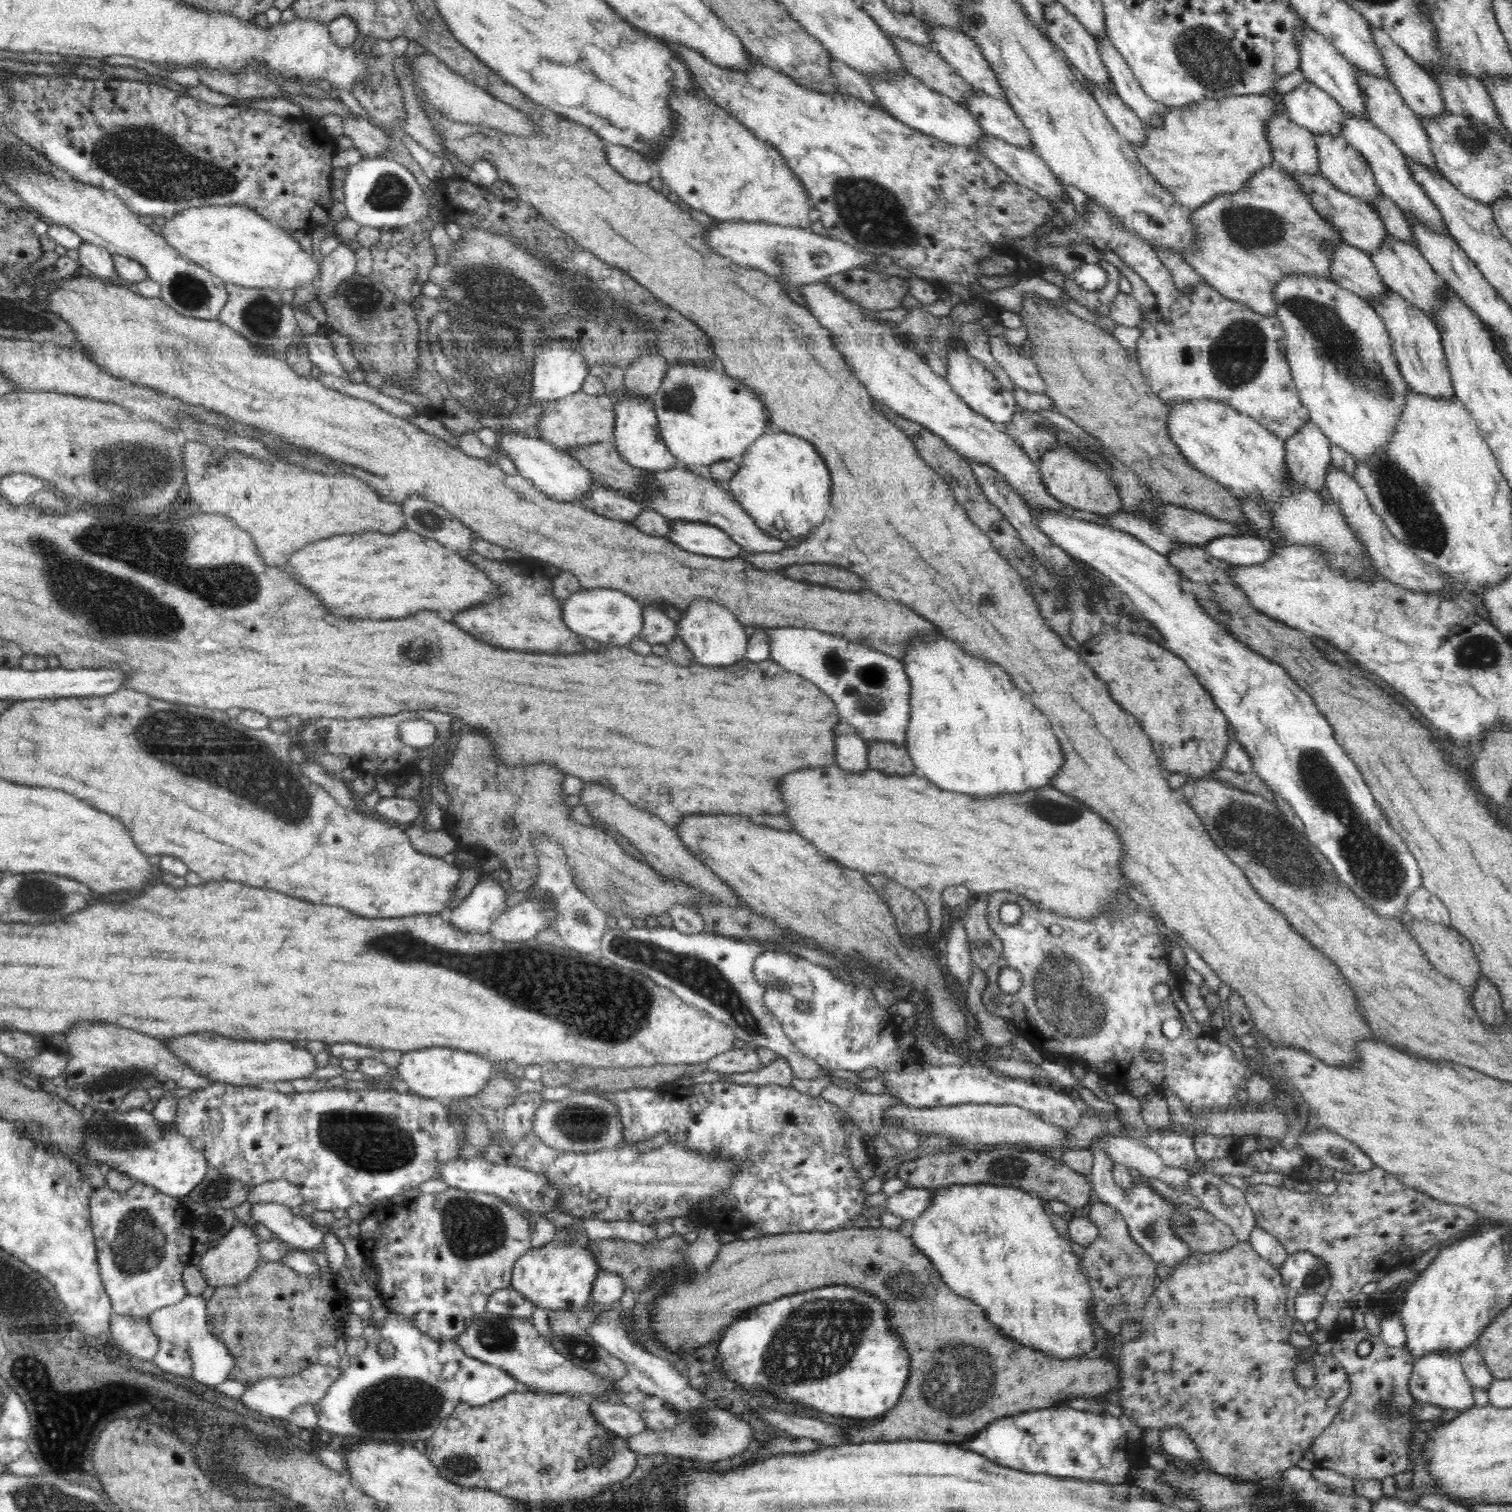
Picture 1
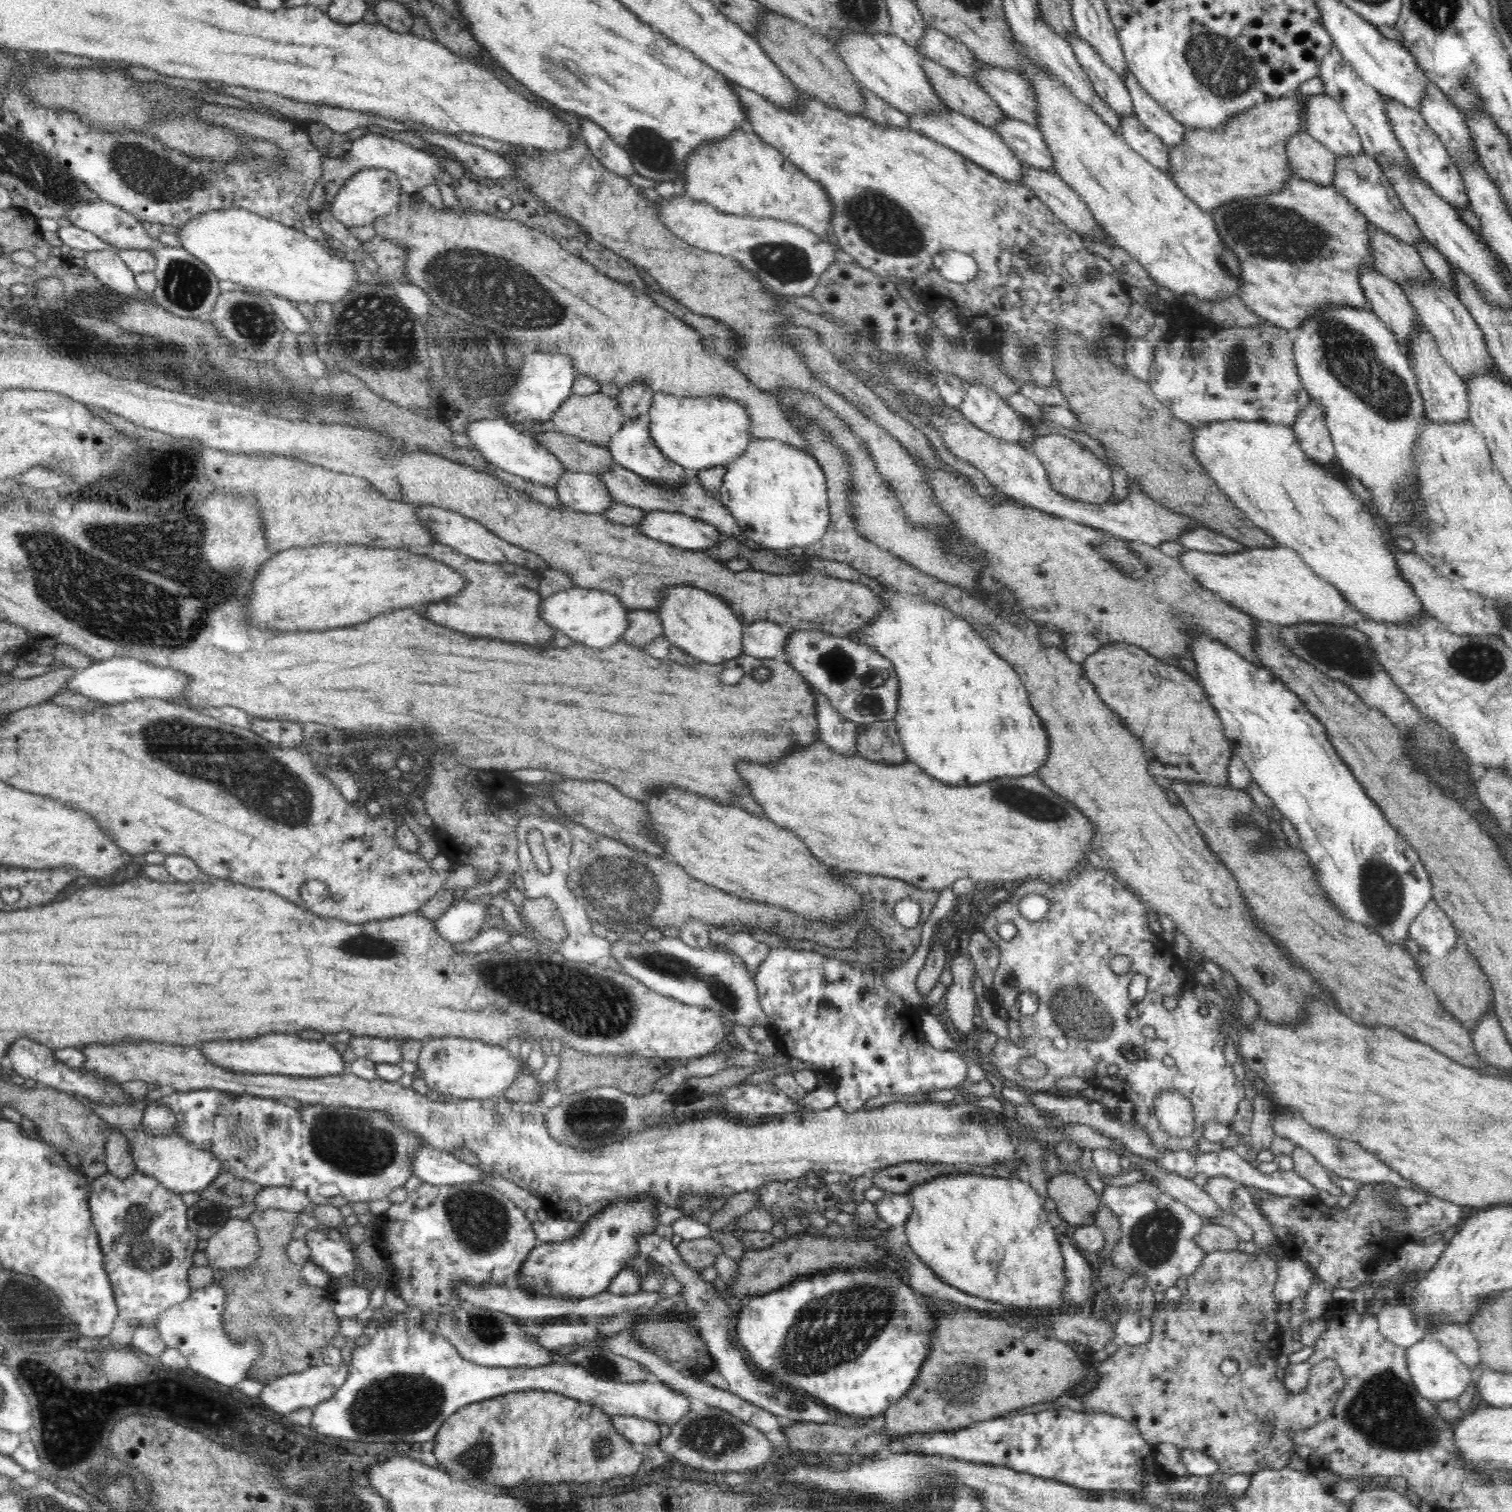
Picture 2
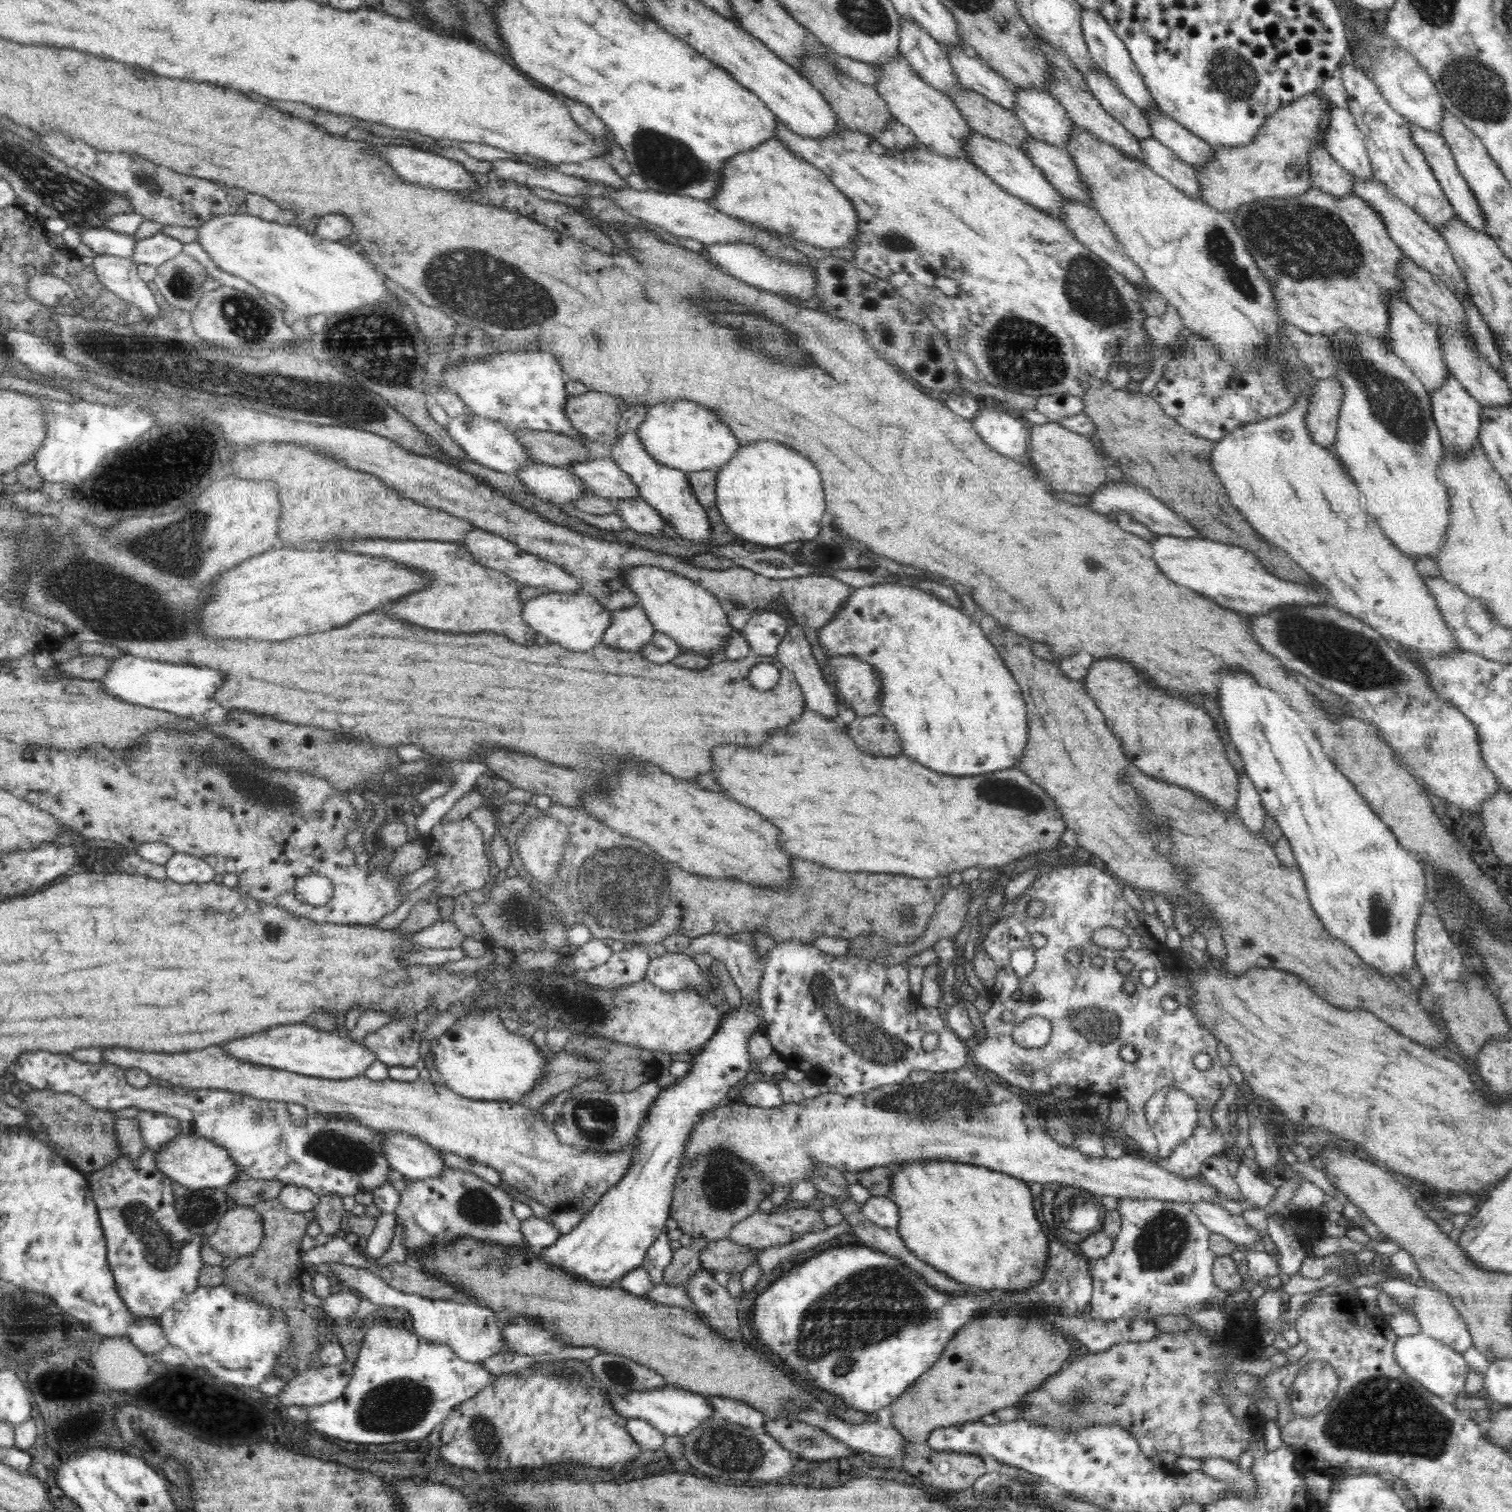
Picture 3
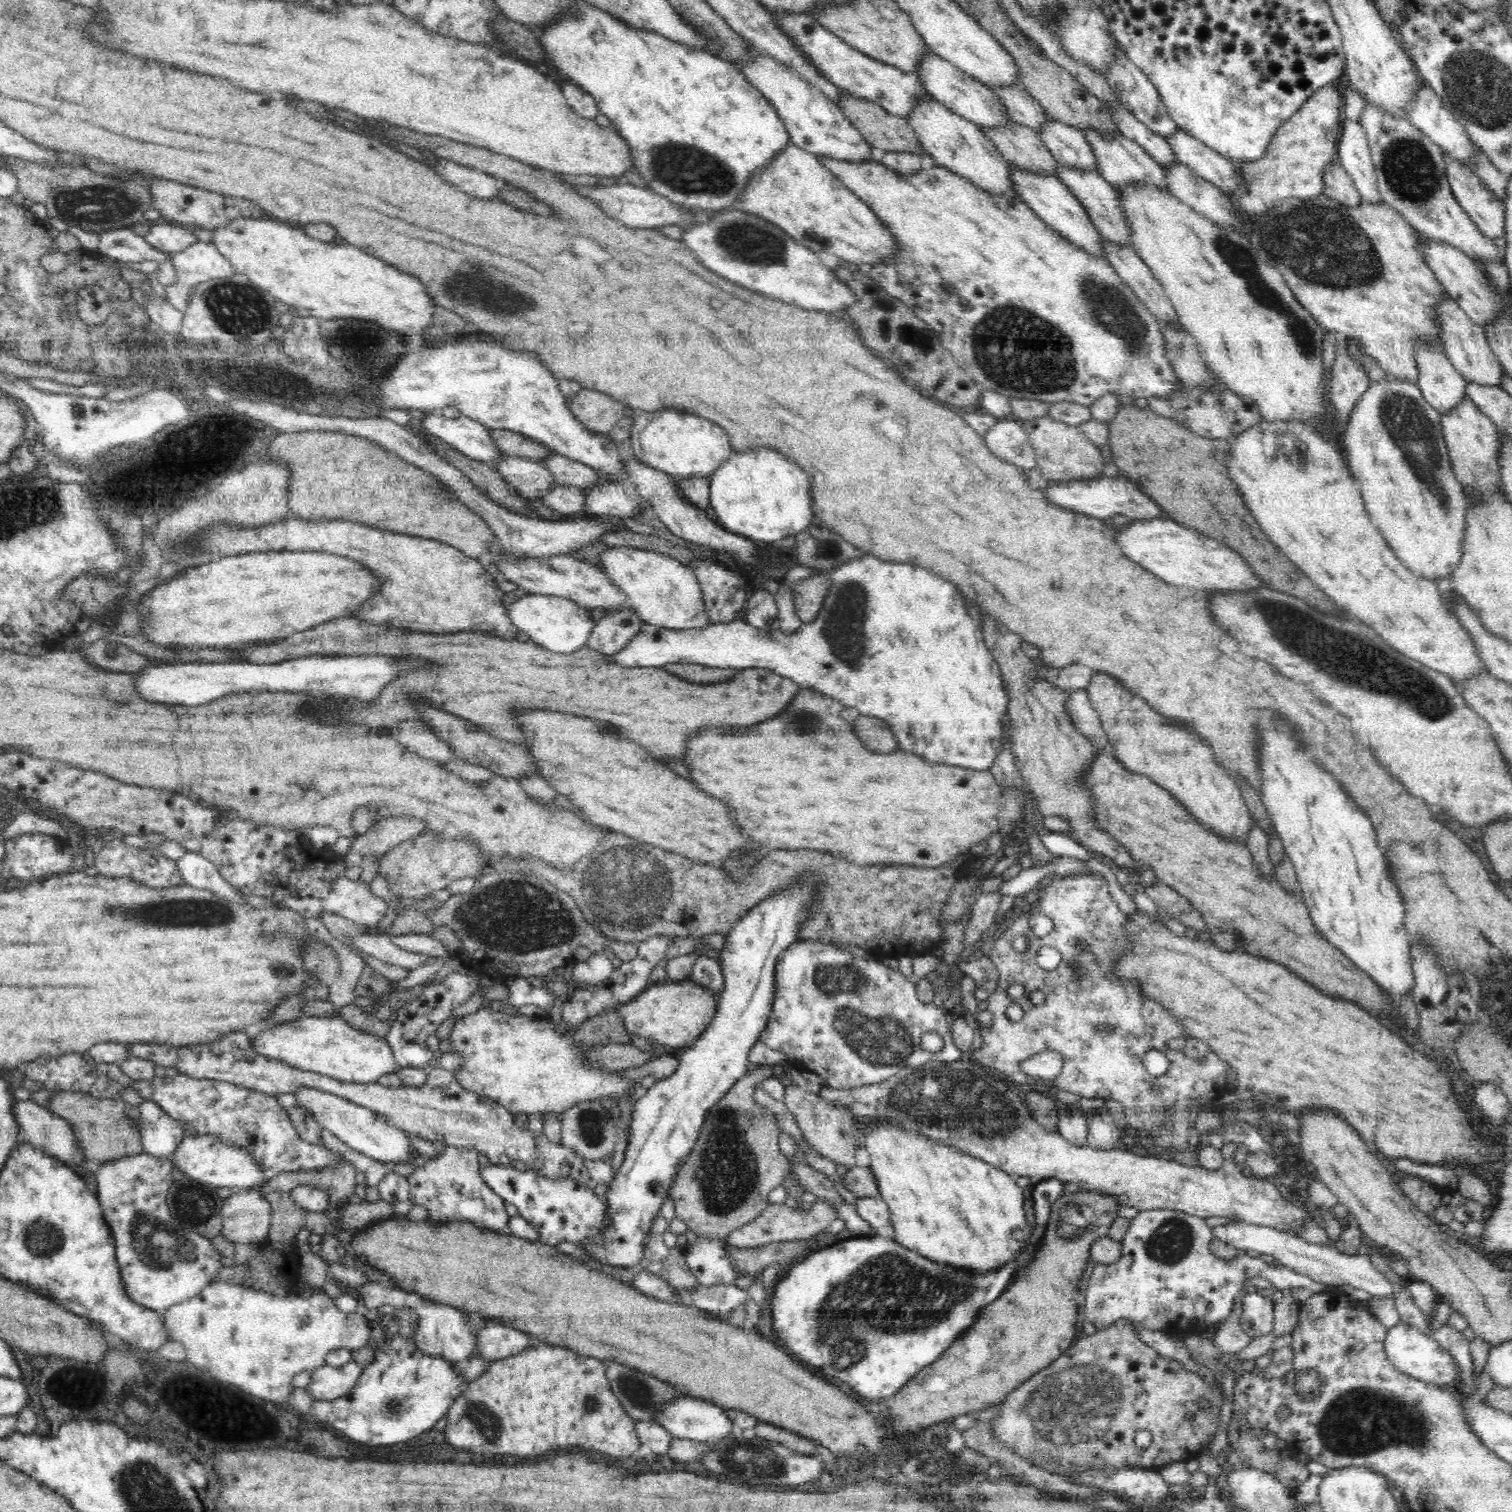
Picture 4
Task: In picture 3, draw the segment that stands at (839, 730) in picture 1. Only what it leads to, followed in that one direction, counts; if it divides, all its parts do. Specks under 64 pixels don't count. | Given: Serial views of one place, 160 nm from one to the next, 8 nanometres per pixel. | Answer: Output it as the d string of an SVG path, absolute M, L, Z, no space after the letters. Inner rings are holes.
M797 624L789 626L786 634L783 636L780 646L777 648L778 660L794 675L802 690L806 708L812 708L817 714L822 714L832 721L838 721L841 725L838 715L838 699L832 686L827 682L822 674L821 668L816 663L814 655L812 655L812 646L808 642L808 638L804 635L802 625Z

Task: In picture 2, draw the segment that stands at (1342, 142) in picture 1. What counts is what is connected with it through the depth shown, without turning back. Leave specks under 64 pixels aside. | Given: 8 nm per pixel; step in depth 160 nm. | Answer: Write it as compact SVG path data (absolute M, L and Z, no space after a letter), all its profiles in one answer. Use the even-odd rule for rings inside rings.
M1365 151L1352 156L1337 156L1336 174L1334 174L1334 187L1370 222L1374 229L1386 232L1386 235L1415 246L1423 240L1422 232L1414 218L1410 217L1408 210L1404 209L1402 202L1397 198L1394 187L1390 185L1388 177L1384 175L1381 166L1370 158Z

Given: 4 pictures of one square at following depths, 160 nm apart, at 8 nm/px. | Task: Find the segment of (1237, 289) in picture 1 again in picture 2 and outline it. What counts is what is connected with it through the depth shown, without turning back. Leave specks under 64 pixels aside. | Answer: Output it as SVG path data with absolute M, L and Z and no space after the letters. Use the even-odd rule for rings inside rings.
M1295 175L1290 176L1280 192L1260 197L1242 197L1226 202L1210 212L1221 240L1240 260L1240 292L1236 296L1271 324L1297 330L1308 316L1320 314L1324 308L1349 306L1371 310L1370 303L1360 285L1363 269L1375 269L1372 255L1370 222L1334 185L1322 186Z

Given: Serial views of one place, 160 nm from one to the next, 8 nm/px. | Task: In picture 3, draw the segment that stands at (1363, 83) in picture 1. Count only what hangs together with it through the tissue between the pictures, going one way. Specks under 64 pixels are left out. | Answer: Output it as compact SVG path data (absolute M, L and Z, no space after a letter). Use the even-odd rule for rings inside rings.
M1413 124L1408 125L1410 125L1410 129L1412 129L1412 139L1414 139L1414 143L1416 143L1416 145L1422 149L1422 153L1426 155L1426 161L1428 161L1430 169L1434 171L1434 175L1436 175L1440 187L1442 187L1442 192L1446 195L1446 199L1450 204L1452 204L1458 219L1466 222L1468 227L1472 227L1472 229L1487 235L1487 222L1484 219L1481 207L1474 197L1472 189L1468 186L1468 181L1466 181L1462 173L1460 173L1460 169L1456 166L1456 161L1454 161L1454 155L1452 155L1450 145L1446 143L1446 140L1444 140L1444 137L1442 137L1440 133L1436 134L1435 132L1424 130Z

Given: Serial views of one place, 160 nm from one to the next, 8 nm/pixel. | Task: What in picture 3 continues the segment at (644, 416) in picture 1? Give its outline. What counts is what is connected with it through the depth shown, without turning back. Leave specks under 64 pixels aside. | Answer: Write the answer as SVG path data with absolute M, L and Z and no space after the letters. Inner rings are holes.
M635 430L624 432L622 436L616 437L611 448L611 456L638 487L638 497L650 503L650 506L655 508L662 515L662 518L671 524L674 535L694 542L712 540L712 529L710 529L708 513L706 513L706 508L693 495L688 482L688 473L656 462L650 456L650 453L646 452Z

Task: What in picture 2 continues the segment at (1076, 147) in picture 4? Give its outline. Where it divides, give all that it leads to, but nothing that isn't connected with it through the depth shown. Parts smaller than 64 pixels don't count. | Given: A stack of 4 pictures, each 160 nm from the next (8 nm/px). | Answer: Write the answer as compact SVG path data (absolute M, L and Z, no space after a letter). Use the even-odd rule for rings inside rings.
M978 61L976 82L1010 118L1038 127L1038 101L1028 80L1015 71Z

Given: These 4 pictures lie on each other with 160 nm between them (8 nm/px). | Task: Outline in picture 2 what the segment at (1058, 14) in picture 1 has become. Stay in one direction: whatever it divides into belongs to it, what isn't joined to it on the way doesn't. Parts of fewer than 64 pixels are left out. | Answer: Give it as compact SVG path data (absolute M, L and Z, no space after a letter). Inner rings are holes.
M1076 30L1068 32L1066 40L1073 48L1078 62L1089 76L1098 96L1101 96L1121 117L1135 114L1124 80L1102 60L1102 57L1088 42L1079 37Z

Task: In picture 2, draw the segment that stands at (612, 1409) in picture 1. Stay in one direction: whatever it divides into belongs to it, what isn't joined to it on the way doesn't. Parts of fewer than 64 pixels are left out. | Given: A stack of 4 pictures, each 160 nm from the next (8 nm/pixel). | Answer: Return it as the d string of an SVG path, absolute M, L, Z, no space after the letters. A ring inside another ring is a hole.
M615 1414L608 1415L608 1417L614 1423L614 1428L632 1444L632 1448L638 1453L644 1452L650 1444L661 1438L658 1424L648 1419L632 1415L616 1416Z

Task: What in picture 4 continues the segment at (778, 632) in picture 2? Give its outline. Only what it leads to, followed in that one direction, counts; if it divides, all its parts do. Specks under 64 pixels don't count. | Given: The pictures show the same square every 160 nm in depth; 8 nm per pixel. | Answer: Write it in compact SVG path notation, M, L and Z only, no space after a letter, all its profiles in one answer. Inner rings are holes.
M769 591L751 592L744 608L745 618L750 626L762 630L779 628L779 610L775 596Z

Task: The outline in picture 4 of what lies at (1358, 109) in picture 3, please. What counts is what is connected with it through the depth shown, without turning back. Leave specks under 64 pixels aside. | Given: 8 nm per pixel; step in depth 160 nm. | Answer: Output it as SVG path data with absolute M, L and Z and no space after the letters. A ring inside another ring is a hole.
M1366 103L1359 122L1367 136L1377 176L1378 191L1382 195L1384 204L1394 208L1406 222L1409 222L1416 231L1422 233L1426 238L1455 246L1475 261L1500 263L1505 259L1504 252L1497 244L1490 241L1490 238L1482 234L1454 197L1452 187L1448 183L1448 175L1446 175L1446 163L1442 157L1443 150L1436 143L1432 142L1406 118L1396 118L1391 114L1386 114L1373 104Z

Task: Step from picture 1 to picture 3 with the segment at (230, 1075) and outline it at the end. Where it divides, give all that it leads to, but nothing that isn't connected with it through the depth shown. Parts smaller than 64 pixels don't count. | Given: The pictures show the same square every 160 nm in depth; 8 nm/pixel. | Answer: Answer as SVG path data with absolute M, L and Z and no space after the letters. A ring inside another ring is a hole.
M306 1024L274 1026L270 1030L252 1034L248 1038L222 1043L221 1046L226 1053L255 1065L332 1080L363 1076L368 1066L377 1060L374 1051L363 1043L354 1042L349 1036L339 1036L337 1032L326 1032Z

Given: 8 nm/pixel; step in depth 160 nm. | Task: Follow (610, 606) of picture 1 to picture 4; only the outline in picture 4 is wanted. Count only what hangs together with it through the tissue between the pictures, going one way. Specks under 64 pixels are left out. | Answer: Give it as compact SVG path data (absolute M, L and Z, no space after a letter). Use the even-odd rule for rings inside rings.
M528 593L511 604L507 614L514 626L518 626L524 634L530 636L536 644L558 652L568 654L585 646L589 634L596 621L593 620L592 610L583 608L568 598L559 596Z

